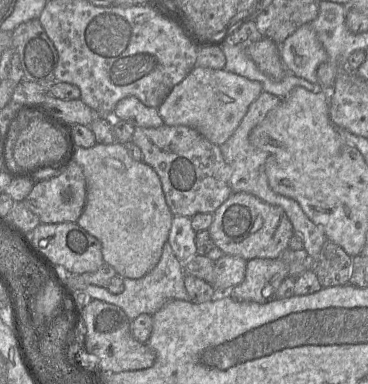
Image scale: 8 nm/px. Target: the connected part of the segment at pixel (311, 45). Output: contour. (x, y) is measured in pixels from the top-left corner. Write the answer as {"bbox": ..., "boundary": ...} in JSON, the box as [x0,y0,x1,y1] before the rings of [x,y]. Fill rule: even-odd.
{"bbox":[277,24,328,84],"boundary":[[[311,24],[302,25],[277,49],[288,70],[313,84],[318,83],[317,69],[328,54]]]}

